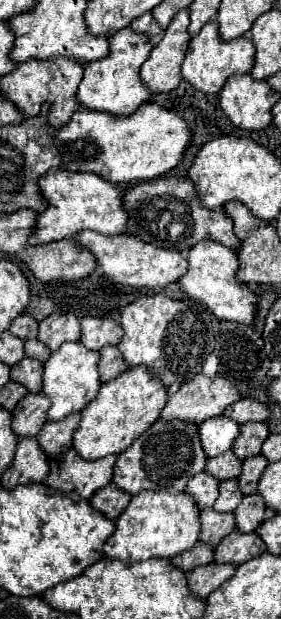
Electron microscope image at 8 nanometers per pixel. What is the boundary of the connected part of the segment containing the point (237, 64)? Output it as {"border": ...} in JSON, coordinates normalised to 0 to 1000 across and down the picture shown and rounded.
{"border":[[[733,37],[698,60],[683,60],[662,95],[648,102],[648,124],[705,147],[776,150],[804,128],[833,118],[890,118],[904,102],[904,76],[875,60],[847,60],[826,66],[790,66],[776,57],[769,37]]]}

